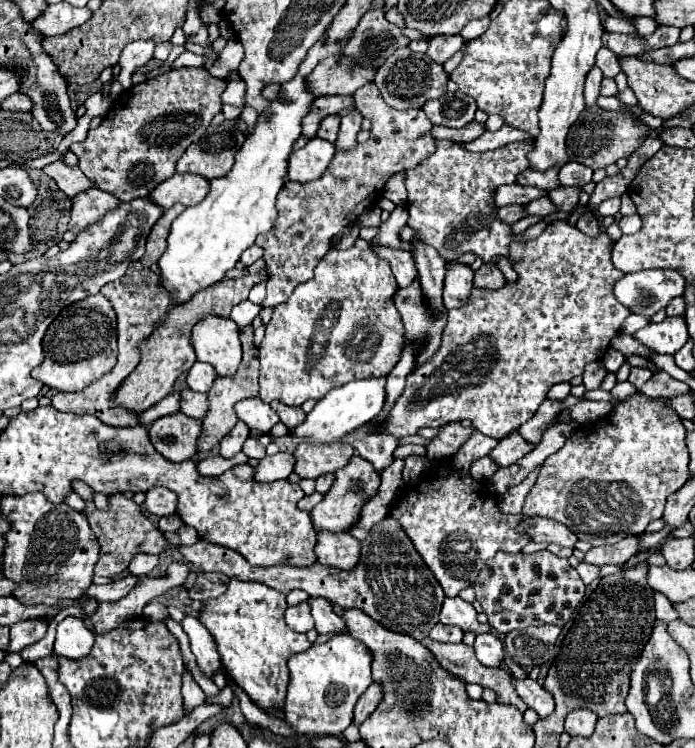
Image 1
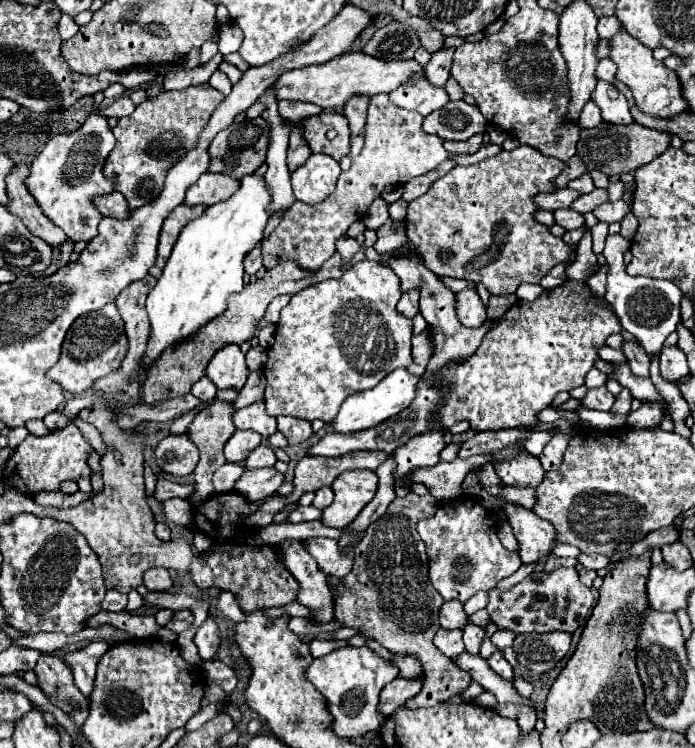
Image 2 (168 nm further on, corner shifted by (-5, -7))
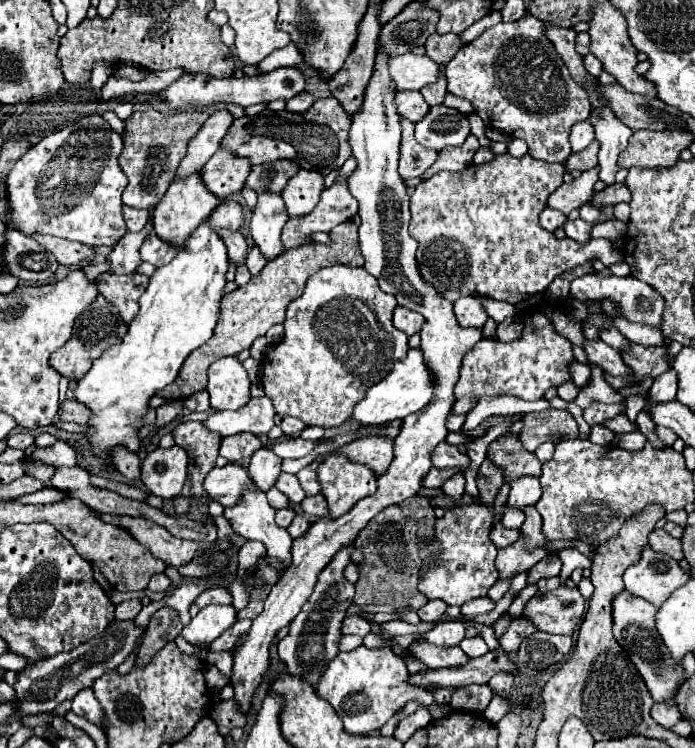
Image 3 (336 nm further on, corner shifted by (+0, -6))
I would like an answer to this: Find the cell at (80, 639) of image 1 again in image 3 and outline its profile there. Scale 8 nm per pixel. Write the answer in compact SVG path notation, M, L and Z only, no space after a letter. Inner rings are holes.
M90 688L78 692L78 696L72 700L72 712L96 724L98 728L106 728L106 720L102 720L102 706L98 704Z

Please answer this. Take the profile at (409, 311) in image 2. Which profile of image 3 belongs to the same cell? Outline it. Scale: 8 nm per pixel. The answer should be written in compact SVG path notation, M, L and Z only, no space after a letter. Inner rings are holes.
M398 306L394 310L394 326L398 330L406 332L406 336L418 334L422 330L422 324L424 324L424 320L422 320L420 314L416 314L416 312L408 310L408 308L402 308L402 306Z

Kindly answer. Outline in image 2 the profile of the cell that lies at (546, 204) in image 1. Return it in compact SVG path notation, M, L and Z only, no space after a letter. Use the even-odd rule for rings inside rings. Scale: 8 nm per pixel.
M557 209L553 215L555 215L555 223L565 229L577 229L577 227L585 225L583 215L575 213L573 209Z

